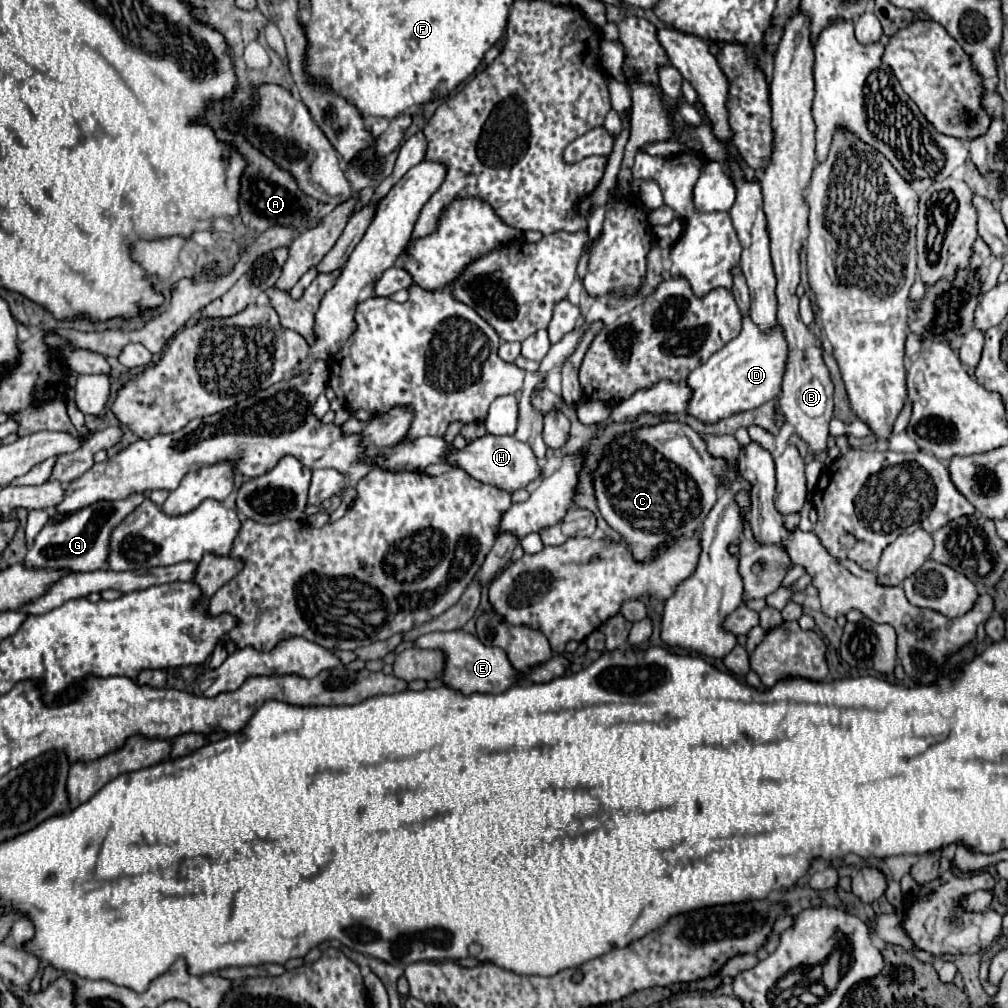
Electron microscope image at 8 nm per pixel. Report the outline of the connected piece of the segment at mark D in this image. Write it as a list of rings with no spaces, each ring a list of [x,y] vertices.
[[[745,316],[741,334],[733,338],[725,348],[715,352],[705,364],[695,368],[685,380],[693,392],[687,404],[687,414],[703,424],[715,424],[739,412],[759,408],[781,392],[785,360],[787,344],[781,328],[777,326],[773,334],[763,334],[751,322],[751,318]]]

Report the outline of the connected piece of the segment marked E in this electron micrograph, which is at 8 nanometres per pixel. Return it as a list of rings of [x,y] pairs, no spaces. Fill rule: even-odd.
[[[455,630],[455,632],[431,632],[423,634],[413,642],[415,648],[427,648],[427,650],[441,650],[445,654],[445,668],[443,668],[443,684],[451,690],[457,690],[461,694],[473,694],[473,692],[505,692],[505,688],[513,686],[517,680],[513,680],[515,668],[509,664],[505,652],[495,646],[481,644],[473,634]]]

